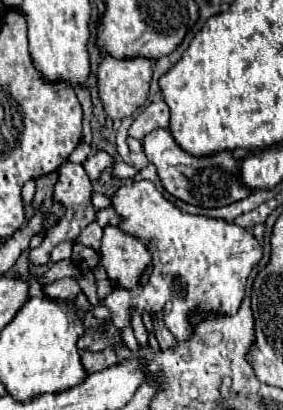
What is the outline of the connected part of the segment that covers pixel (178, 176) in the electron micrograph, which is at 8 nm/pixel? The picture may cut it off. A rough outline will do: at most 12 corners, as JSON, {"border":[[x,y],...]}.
{"border":[[169,130],[141,142],[165,190],[219,208],[251,194],[231,152],[205,158]]}

